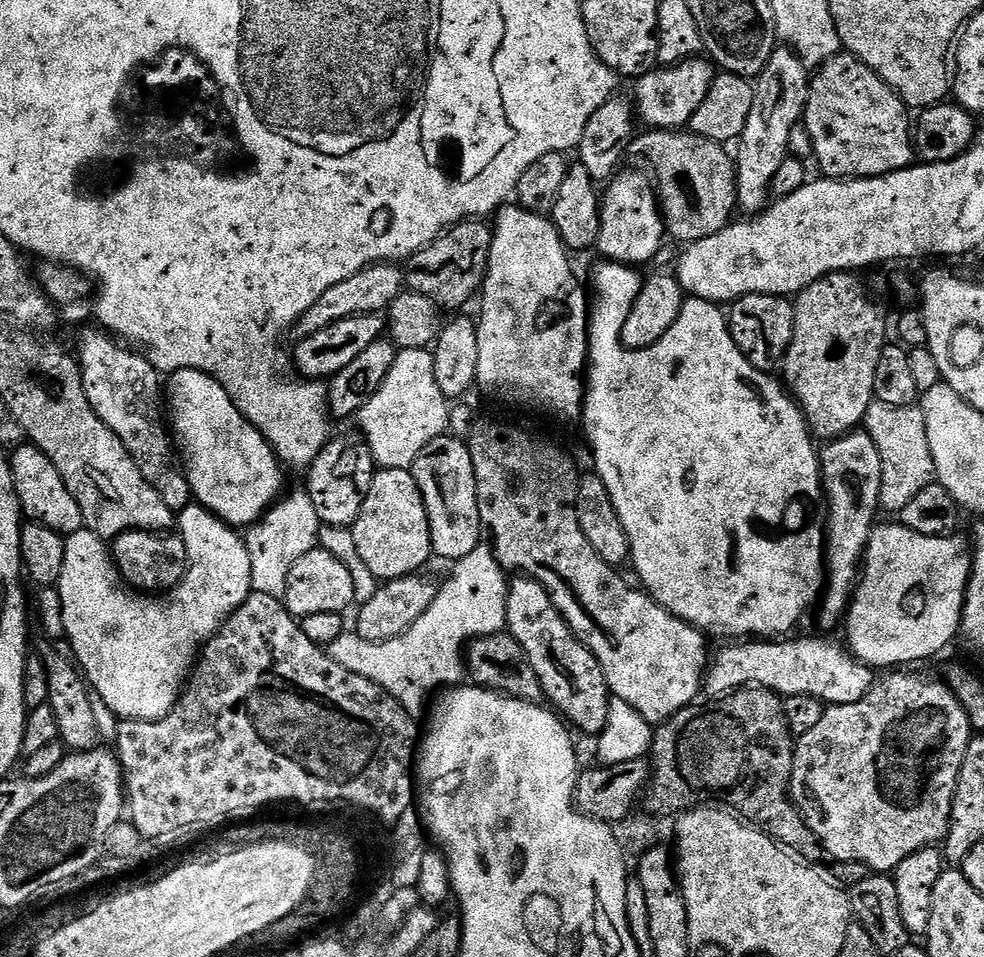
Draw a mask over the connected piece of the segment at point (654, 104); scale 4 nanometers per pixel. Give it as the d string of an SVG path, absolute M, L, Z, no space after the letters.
M704 58L684 60L681 64L653 68L652 71L635 81L634 108L639 119L641 121L644 119L648 123L645 125L652 130L687 129L694 118L694 110L698 110L706 94L710 94L713 75L713 65Z

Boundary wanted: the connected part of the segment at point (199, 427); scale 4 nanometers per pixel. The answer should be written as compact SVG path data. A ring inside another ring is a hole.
M178 370L166 380L166 416L170 421L170 436L182 461L182 471L188 477L195 503L220 517L237 530L256 523L277 500L284 484L282 465L268 445L268 439L253 426L230 402L230 394L214 379L198 370Z

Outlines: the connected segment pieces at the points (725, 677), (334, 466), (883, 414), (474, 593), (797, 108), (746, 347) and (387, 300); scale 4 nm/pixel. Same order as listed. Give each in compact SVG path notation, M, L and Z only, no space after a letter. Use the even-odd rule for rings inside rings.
M756 638L751 642L732 642L729 648L713 655L706 665L702 692L705 697L719 698L738 692L741 688L769 688L771 692L783 698L794 694L806 694L819 700L825 705L849 704L858 702L865 696L874 683L873 669L863 664L852 655L847 647L839 648L828 640L792 640L796 638Z
M333 435L306 472L308 475L306 491L310 502L314 502L314 510L318 510L321 525L351 528L362 510L362 502L370 490L370 482L377 471L378 465L373 460L372 450L363 435Z
M874 400L867 408L863 425L864 430L874 439L882 457L882 493L879 495L881 509L898 514L916 494L936 480L925 414L918 406L898 408Z
M481 546L470 550L466 558L455 561L451 565L452 577L445 584L441 583L436 589L434 602L410 630L398 634L398 638L390 638L382 642L366 642L354 630L345 630L338 638L334 638L332 644L327 645L328 657L342 670L350 670L350 674L358 674L370 682L374 682L390 698L394 698L401 708L407 710L413 718L420 718L425 715L429 707L428 695L431 692L439 693L461 683L460 679L466 676L466 646L479 636L493 636L496 632L505 631L508 619L506 618L506 598L508 597L509 577L504 568L498 562L495 551L491 547Z
M780 46L777 47L776 51L773 52L770 62L766 62L766 66L760 71L760 75L755 77L754 80L754 106L750 106L750 118L746 118L746 126L742 130L738 141L738 147L740 149L734 152L734 163L736 166L736 199L741 209L745 208L745 213L748 214L759 214L764 211L766 205L770 200L770 189L772 186L772 179L774 174L778 174L778 166L782 166L784 160L789 159L790 153L788 147L790 146L790 130L794 130L796 124L801 123L804 118L804 108L808 105L808 89L810 87L810 68L809 65L805 64L801 60L798 53L796 53L791 47Z
M750 294L741 300L731 301L726 312L728 318L728 329L742 354L759 372L769 374L775 373L783 365L790 342L794 338L794 304L789 297L771 296L770 294Z
M381 262L364 268L358 274L346 278L345 282L340 282L338 286L326 290L321 298L318 298L318 301L295 321L290 330L291 337L295 337L294 340L299 342L333 325L334 322L366 313L383 313L392 304L394 298L403 292L405 284L405 273L395 263Z

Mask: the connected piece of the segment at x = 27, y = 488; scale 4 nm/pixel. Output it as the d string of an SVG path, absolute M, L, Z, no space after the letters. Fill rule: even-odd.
M25 442L11 453L10 463L20 511L31 523L46 526L65 538L84 528L82 510L78 510L78 502L74 502L74 494L66 490L62 474L58 474L54 462L50 462L50 458L46 458L40 448L31 442Z

